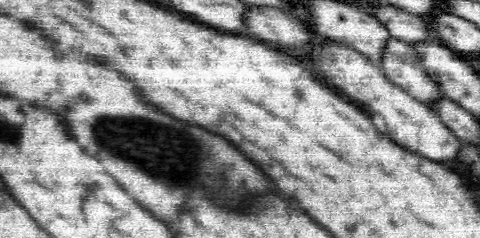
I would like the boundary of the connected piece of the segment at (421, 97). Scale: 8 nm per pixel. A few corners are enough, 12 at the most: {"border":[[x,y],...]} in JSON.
{"border":[[387,40],[381,68],[430,106],[445,98],[404,40]]}

